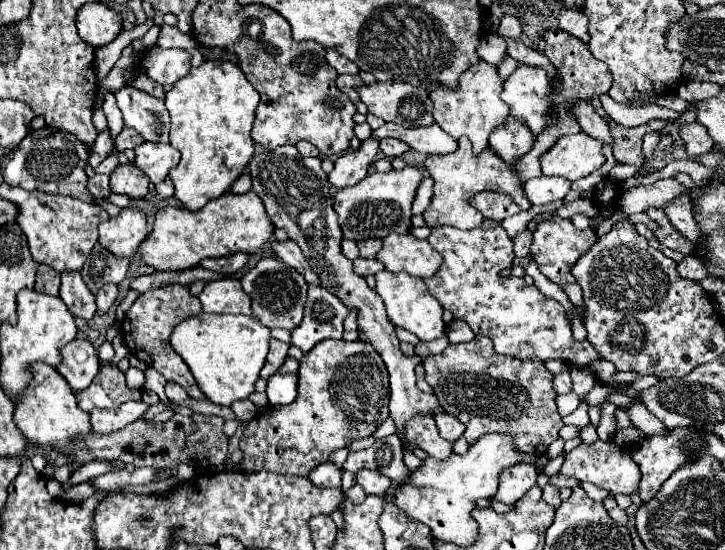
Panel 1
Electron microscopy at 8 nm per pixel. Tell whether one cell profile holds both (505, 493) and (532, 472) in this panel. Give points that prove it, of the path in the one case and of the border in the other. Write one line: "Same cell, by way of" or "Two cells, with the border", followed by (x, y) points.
Same cell, by way of (530, 482)

